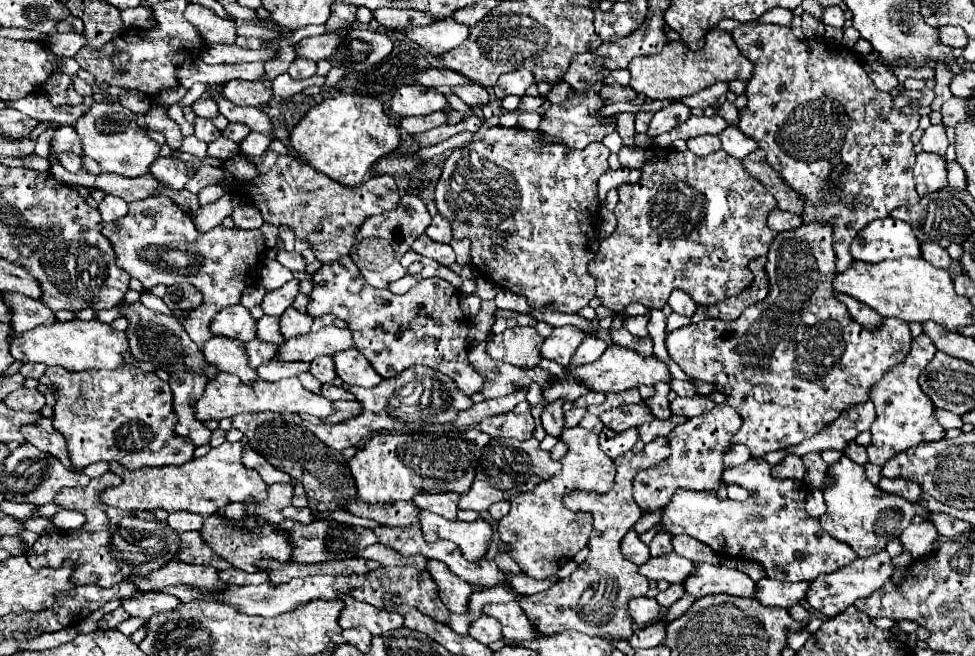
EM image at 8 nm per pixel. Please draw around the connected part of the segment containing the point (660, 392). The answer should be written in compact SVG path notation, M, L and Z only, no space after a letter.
M656 383L656 395L648 401L643 401L652 409L652 413L660 419L668 419L670 413L670 401L668 401L668 393L670 393L670 385L668 383Z

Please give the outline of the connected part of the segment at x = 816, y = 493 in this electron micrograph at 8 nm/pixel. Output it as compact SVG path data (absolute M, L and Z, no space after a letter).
M814 489L814 491L808 493L808 497L806 497L806 511L808 511L810 517L822 517L824 515L826 505L824 505L820 489Z

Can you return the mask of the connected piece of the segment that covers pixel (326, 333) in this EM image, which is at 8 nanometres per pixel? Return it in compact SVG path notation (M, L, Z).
M328 325L320 331L312 331L308 335L300 335L296 339L288 339L280 345L280 361L312 361L320 355L336 355L340 351L354 347L354 333L344 327Z

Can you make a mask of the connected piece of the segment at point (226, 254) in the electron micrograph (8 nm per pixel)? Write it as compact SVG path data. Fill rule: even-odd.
M166 195L130 203L130 211L124 219L120 219L120 223L102 223L102 233L110 239L116 251L116 265L130 277L136 277L146 291L154 285L174 285L178 281L186 281L204 295L204 303L198 309L178 319L190 339L200 345L214 337L210 331L214 315L224 307L240 303L242 291L256 277L260 253L266 251L262 241L264 237L254 229L214 227L208 233L200 233L194 227L192 215L180 209Z

